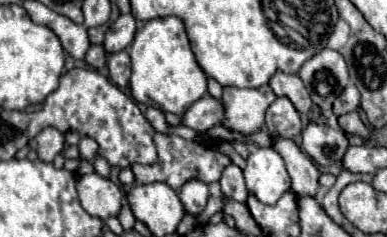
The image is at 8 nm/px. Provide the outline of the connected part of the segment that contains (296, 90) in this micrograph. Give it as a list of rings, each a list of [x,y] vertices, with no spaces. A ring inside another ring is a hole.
[[[275,72],[269,80],[269,86],[273,88],[273,92],[277,96],[285,96],[293,102],[293,106],[297,108],[297,112],[301,114],[307,114],[309,108],[313,106],[311,98],[309,98],[309,92],[303,84],[303,80],[297,76],[297,74],[287,74],[287,72]]]

